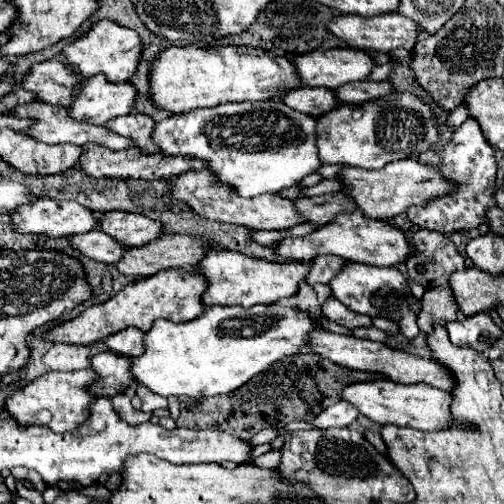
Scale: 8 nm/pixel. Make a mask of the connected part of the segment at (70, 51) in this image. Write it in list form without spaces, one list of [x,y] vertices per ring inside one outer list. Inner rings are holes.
[[[100,20],[92,24],[88,34],[68,44],[64,48],[64,56],[66,62],[78,66],[82,76],[86,78],[102,72],[110,82],[128,82],[130,76],[136,72],[138,64],[142,62],[142,42],[138,40],[138,34],[134,30],[114,24],[112,20]]]

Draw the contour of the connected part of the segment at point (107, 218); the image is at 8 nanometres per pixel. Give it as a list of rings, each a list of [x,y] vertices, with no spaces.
[[[108,212],[100,216],[100,230],[122,242],[130,248],[140,248],[148,240],[156,240],[162,236],[162,224],[148,220],[144,214],[128,214],[128,212]]]

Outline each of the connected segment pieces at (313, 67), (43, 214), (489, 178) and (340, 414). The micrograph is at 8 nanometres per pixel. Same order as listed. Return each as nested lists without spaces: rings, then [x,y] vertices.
[[[358,48],[308,52],[296,56],[294,64],[302,84],[324,88],[338,88],[348,82],[366,80],[372,68],[376,66],[374,58],[366,50]]]
[[[42,198],[34,204],[20,206],[10,222],[18,232],[48,234],[48,236],[74,236],[98,228],[98,216],[90,208],[68,200]]]
[[[468,118],[452,136],[450,144],[434,156],[432,150],[422,152],[418,160],[434,166],[448,178],[460,178],[460,190],[456,194],[444,196],[440,200],[430,202],[426,208],[412,208],[412,224],[418,228],[430,228],[442,234],[460,232],[460,230],[476,230],[482,222],[486,222],[486,210],[494,208],[494,180],[496,180],[496,154],[490,144],[486,144],[486,136],[482,136],[482,128],[474,118]]]
[[[340,400],[336,402],[334,406],[326,408],[316,420],[316,428],[330,428],[330,426],[348,426],[352,424],[356,418],[360,416],[358,408],[354,408],[354,404],[346,402],[346,400]]]

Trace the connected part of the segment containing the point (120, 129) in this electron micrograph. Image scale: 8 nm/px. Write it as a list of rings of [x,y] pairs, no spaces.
[[[130,112],[126,116],[118,116],[114,120],[110,120],[106,126],[120,134],[120,136],[126,136],[126,138],[132,138],[134,144],[146,152],[146,154],[152,154],[152,152],[158,152],[158,148],[154,148],[154,140],[150,140],[150,128],[154,128],[154,120],[146,114],[136,114],[136,112]]]

